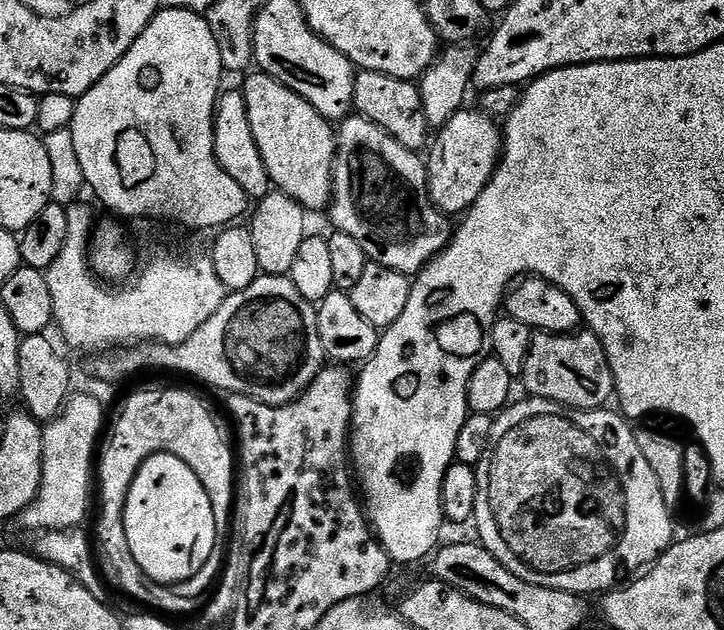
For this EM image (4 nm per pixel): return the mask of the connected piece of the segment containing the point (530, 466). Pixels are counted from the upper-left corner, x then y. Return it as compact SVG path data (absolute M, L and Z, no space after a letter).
M523 399L509 403L508 407L495 417L492 426L492 441L482 454L479 464L475 465L478 478L478 502L476 503L474 525L476 524L476 532L480 535L477 536L479 543L483 544L487 552L494 554L494 558L498 562L502 562L502 566L506 566L506 570L510 570L510 574L514 574L518 578L526 578L526 582L534 582L538 586L567 592L607 594L621 582L627 581L633 574L655 564L672 547L674 543L673 513L662 498L662 486L658 486L658 478L654 478L654 470L650 470L650 462L646 462L642 450L638 450L633 425L628 425L631 423L619 411L581 410L565 408L563 404L555 404L549 400Z

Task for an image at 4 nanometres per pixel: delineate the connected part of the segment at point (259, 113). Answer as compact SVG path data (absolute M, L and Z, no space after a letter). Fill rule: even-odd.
M256 70L243 77L244 101L246 114L250 118L250 130L254 130L254 142L258 142L258 150L262 154L262 162L266 162L266 170L272 179L273 189L284 192L294 202L298 202L309 213L320 212L332 202L332 167L336 161L336 132L333 125L306 98L302 98L294 90L290 90L282 82L278 82L270 74Z

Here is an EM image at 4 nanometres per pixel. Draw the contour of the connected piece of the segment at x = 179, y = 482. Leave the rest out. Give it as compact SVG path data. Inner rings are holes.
M157 452L138 470L126 498L124 529L126 538L130 538L134 562L138 562L144 575L157 585L175 586L194 578L213 559L212 551L218 547L210 494L204 489L202 482L198 482L198 474L194 474L194 470L190 470L190 466L182 462L182 458L174 458L165 452Z

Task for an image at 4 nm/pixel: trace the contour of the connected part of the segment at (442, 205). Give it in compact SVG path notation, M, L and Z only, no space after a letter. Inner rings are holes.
M468 111L456 112L439 128L426 156L428 193L432 204L449 218L456 218L467 212L478 194L486 190L496 165L500 162L502 151L501 125L485 112Z

